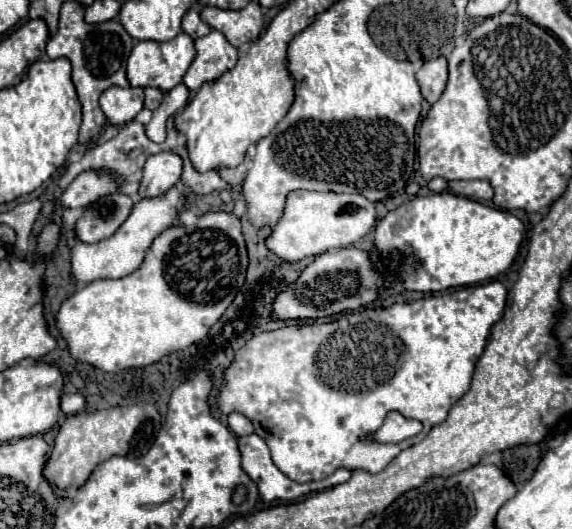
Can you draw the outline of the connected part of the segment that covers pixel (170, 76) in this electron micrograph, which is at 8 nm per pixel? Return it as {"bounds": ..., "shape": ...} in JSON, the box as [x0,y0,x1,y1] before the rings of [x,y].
{"bounds":[126,32,196,92],"shape":[[[180,32],[170,42],[154,42],[154,40],[136,42],[136,46],[132,48],[130,58],[128,58],[128,70],[126,70],[128,82],[130,82],[130,86],[140,86],[140,88],[152,86],[162,92],[170,92],[174,86],[178,86],[182,82],[190,62],[194,60],[194,54],[196,54],[194,40],[184,32]]]}

